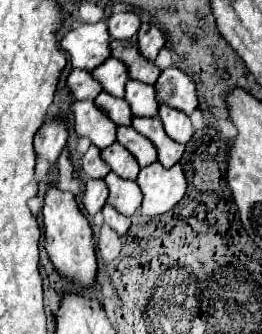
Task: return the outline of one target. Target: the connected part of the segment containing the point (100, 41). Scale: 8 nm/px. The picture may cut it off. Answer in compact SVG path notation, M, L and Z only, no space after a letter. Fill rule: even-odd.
M104 21L94 25L80 25L68 31L60 41L60 47L68 53L72 69L92 71L104 59L110 57L110 35Z

